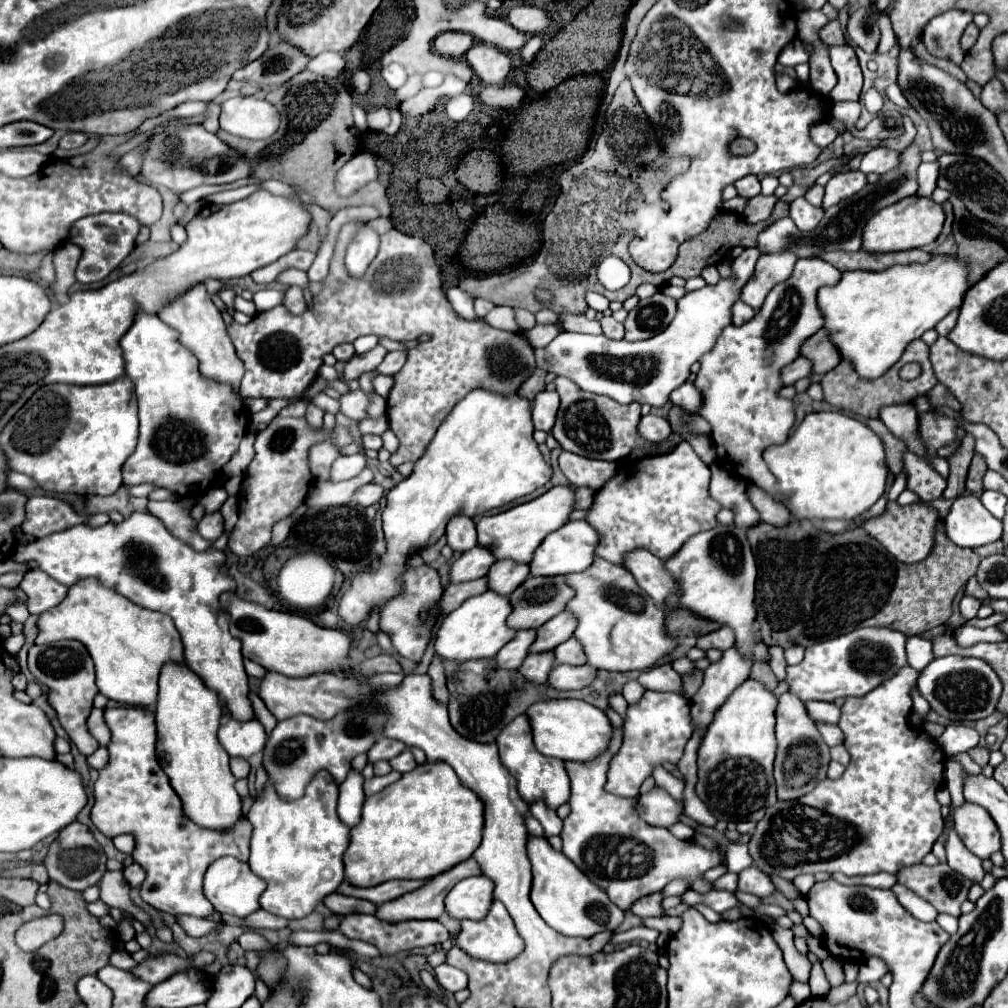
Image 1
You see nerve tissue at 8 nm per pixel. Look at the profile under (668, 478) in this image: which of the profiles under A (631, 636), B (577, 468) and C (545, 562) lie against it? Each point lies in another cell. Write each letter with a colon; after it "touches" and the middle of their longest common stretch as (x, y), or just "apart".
A: touches (610, 561)
B: touches (610, 478)
C: touches (598, 533)

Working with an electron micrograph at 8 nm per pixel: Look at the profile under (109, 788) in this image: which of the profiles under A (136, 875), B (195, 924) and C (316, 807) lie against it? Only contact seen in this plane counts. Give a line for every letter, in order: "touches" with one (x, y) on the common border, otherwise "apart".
A: touches (144, 871)
B: touches (194, 915)
C: touches (250, 836)

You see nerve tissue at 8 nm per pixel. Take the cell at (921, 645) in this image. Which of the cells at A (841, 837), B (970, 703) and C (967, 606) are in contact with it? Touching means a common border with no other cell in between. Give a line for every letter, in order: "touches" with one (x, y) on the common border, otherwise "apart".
A: touches (913, 668)
B: touches (927, 665)
C: apart

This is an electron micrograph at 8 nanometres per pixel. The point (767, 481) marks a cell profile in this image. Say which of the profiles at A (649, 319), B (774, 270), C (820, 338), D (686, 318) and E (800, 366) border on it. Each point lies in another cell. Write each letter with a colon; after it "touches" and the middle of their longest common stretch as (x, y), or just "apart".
A: apart
B: touches (778, 283)
C: touches (808, 338)
D: touches (715, 341)
E: touches (783, 370)

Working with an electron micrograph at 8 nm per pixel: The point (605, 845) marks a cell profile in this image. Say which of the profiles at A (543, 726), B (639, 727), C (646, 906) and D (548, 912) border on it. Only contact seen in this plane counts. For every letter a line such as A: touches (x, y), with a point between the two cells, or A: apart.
A: touches (597, 755)
B: touches (608, 768)
C: touches (641, 897)
D: touches (592, 882)

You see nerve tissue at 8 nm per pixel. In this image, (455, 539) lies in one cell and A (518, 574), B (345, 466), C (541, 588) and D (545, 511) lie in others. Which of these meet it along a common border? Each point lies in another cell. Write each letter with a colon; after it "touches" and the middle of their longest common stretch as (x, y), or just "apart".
A: apart
B: apart
C: apart
D: touches (477, 534)

